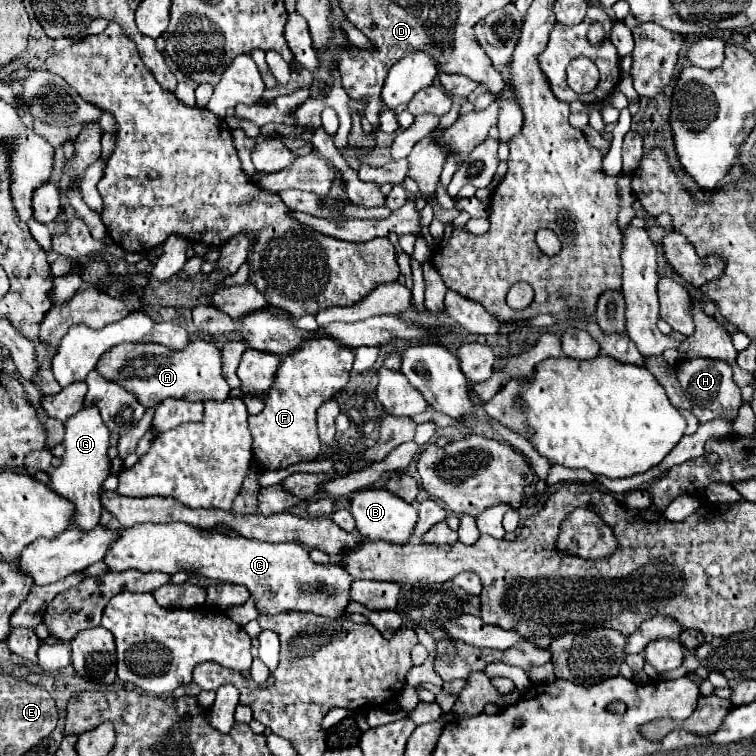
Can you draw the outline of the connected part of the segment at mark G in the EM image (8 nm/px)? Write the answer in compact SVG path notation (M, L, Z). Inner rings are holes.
M97 408L79 410L75 416L71 416L67 420L65 428L67 430L65 430L65 438L63 438L63 444L65 444L63 464L59 468L53 468L53 472L49 474L51 490L57 492L59 496L67 498L75 508L75 514L71 518L69 528L89 532L99 524L101 484L109 476L109 470L111 470L111 460L107 458L109 430L105 428Z

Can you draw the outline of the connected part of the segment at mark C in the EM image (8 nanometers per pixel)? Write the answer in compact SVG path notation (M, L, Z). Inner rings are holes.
M183 522L169 524L135 524L119 530L117 540L109 546L103 562L109 572L193 572L213 580L243 584L251 592L261 614L279 614L285 610L309 610L321 616L339 618L349 604L349 584L353 578L339 566L321 566L311 562L309 550L297 542L259 542L249 538L231 538L197 530Z

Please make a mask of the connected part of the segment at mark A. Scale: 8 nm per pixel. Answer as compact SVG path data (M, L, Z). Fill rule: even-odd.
M193 340L179 352L161 344L117 344L99 358L95 370L105 380L115 380L115 384L131 390L145 408L157 408L165 398L183 398L189 402L225 400L231 392L221 376L221 352L205 340Z

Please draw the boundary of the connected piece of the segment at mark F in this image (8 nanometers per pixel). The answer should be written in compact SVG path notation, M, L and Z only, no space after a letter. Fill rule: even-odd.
M323 336L307 340L301 346L301 352L281 360L275 382L265 396L265 408L257 416L249 416L253 460L261 470L289 468L291 464L319 458L321 442L315 422L317 408L347 386L351 364L353 350L341 348L335 340Z

